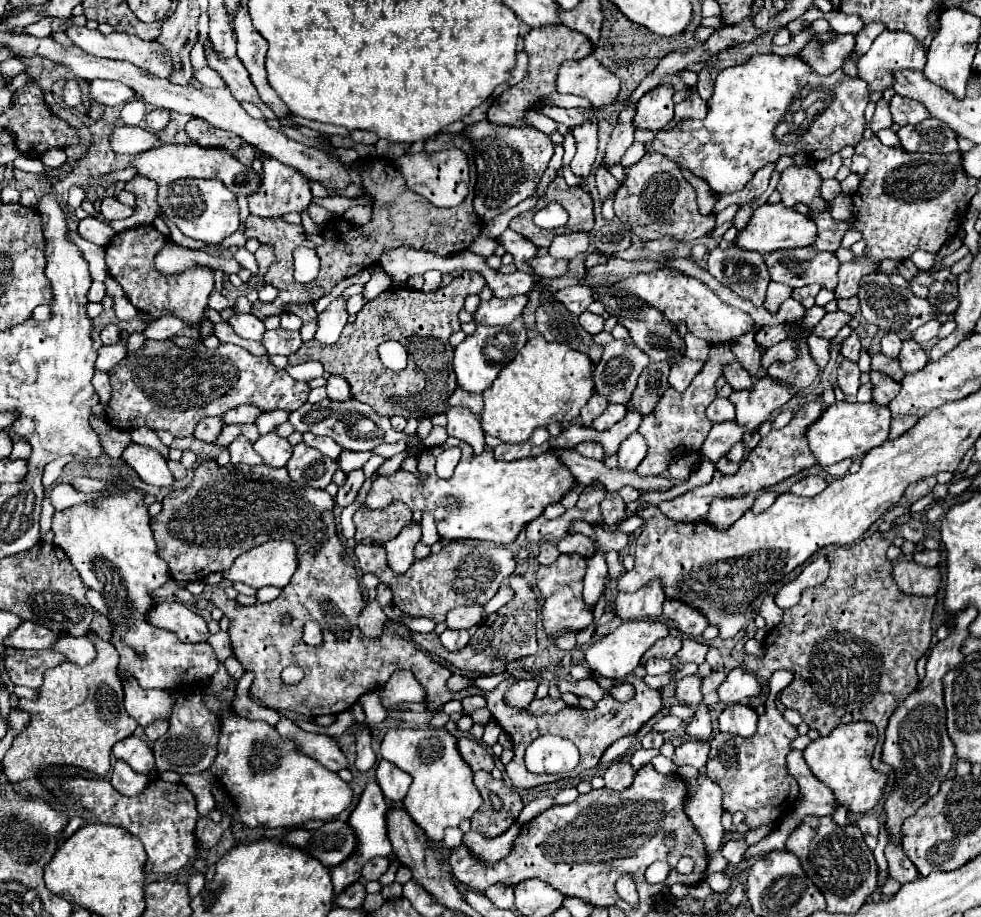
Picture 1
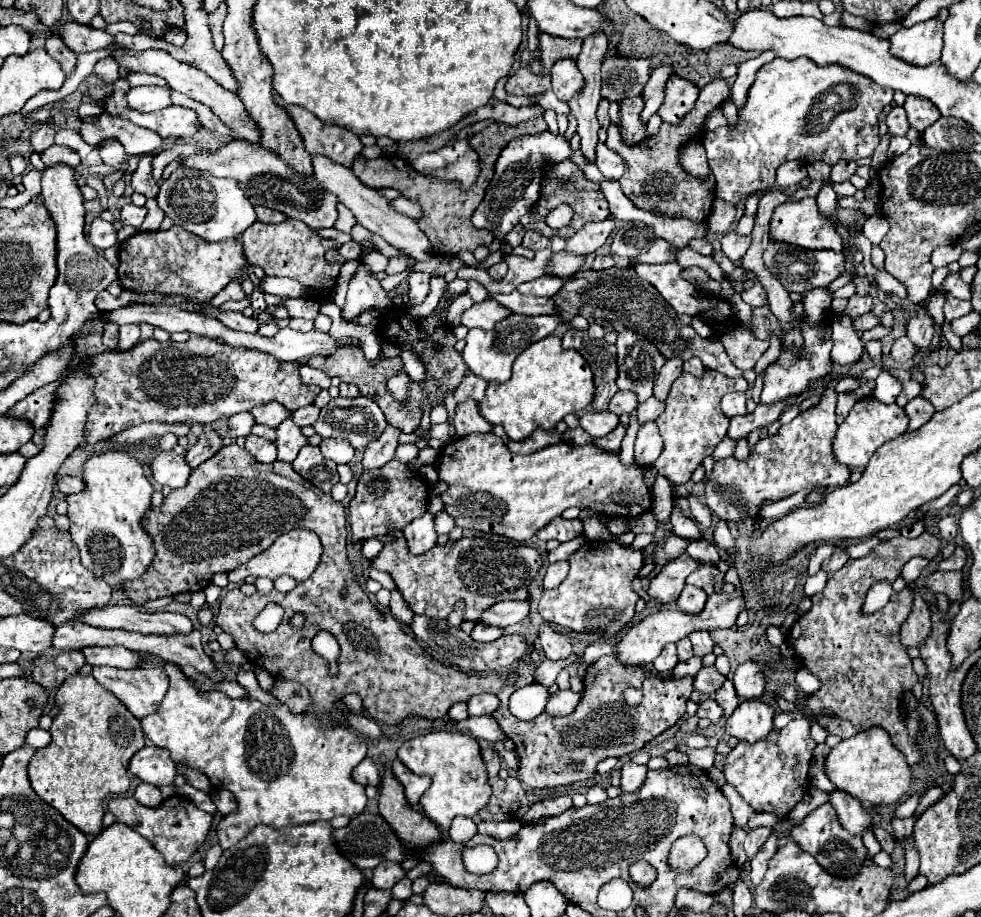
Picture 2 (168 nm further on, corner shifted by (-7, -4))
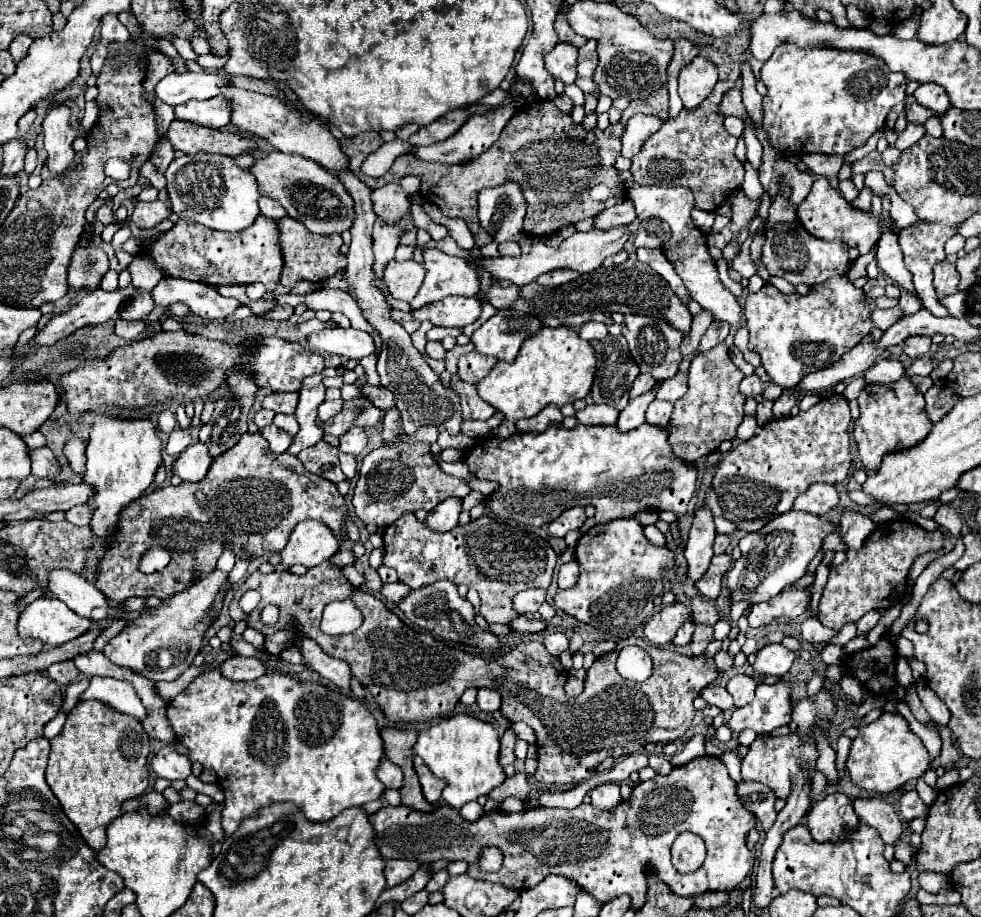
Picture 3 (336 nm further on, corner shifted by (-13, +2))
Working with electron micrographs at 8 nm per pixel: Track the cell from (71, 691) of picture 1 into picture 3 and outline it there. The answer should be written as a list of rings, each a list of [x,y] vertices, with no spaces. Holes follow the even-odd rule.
[[[80,701],[66,717],[66,725],[58,737],[50,741],[52,751],[48,757],[46,781],[52,793],[58,797],[68,819],[80,829],[86,843],[98,851],[106,843],[106,827],[120,815],[120,803],[138,797],[148,787],[148,755],[150,737],[144,731],[140,719],[120,713],[102,701]]]

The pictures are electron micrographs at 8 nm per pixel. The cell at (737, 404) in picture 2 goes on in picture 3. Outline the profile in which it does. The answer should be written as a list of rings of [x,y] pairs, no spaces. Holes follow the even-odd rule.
[[[756,373],[750,377],[744,377],[740,383],[740,393],[746,397],[756,397],[762,393],[762,389],[764,389],[764,383],[758,379]]]

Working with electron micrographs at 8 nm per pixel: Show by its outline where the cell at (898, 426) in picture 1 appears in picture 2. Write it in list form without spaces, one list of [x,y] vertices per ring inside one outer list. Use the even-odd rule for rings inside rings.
[[[914,397],[906,407],[904,407],[908,419],[910,419],[910,425],[908,425],[908,431],[916,431],[920,429],[926,421],[932,419],[932,415],[936,413],[936,409],[932,409],[932,403],[924,397]]]

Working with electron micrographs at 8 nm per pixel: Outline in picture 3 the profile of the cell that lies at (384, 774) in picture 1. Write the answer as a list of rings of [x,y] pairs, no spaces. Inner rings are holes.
[[[414,755],[414,769],[416,769],[416,773],[418,773],[418,779],[420,779],[422,793],[424,793],[426,801],[428,801],[428,803],[436,803],[436,801],[440,799],[440,791],[446,787],[446,781],[436,779],[436,777],[432,775],[432,771],[424,765],[424,761],[422,761],[418,755]]]

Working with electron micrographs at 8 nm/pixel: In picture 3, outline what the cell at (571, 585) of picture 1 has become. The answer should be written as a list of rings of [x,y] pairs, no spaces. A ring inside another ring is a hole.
[[[634,517],[616,519],[606,525],[594,525],[580,537],[574,553],[576,563],[580,565],[580,577],[574,587],[556,591],[554,607],[618,639],[632,635],[634,629],[638,629],[640,625],[646,623],[646,619],[650,619],[654,609],[654,597],[662,593],[662,577],[674,565],[674,553],[668,547],[654,547],[652,543],[648,543],[648,539],[642,533],[642,525]]]

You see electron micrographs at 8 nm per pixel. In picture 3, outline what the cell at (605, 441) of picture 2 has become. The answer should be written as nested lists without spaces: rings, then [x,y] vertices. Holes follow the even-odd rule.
[[[652,391],[640,395],[640,397],[630,399],[628,407],[620,413],[620,417],[618,417],[618,421],[616,421],[618,431],[626,433],[626,431],[632,431],[632,429],[640,427],[640,425],[644,423],[644,413],[646,413],[650,401],[654,401],[654,393],[652,393]]]

